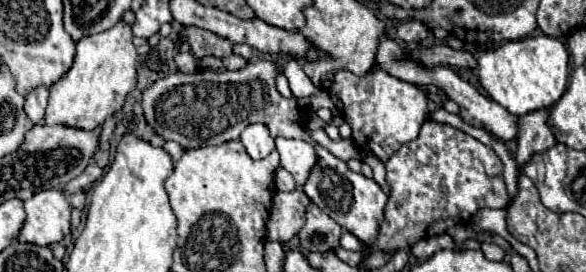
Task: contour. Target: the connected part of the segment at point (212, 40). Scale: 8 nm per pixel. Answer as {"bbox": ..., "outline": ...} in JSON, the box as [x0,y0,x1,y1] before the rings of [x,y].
{"bbox":[178,25,234,59],"outline":[[[192,25],[184,27],[180,31],[178,41],[180,43],[186,41],[190,45],[190,53],[198,59],[202,59],[204,55],[214,55],[218,59],[226,59],[228,55],[232,55],[232,47],[234,47],[234,43],[230,39],[222,39],[216,33],[206,31],[206,29],[192,29]]]}

